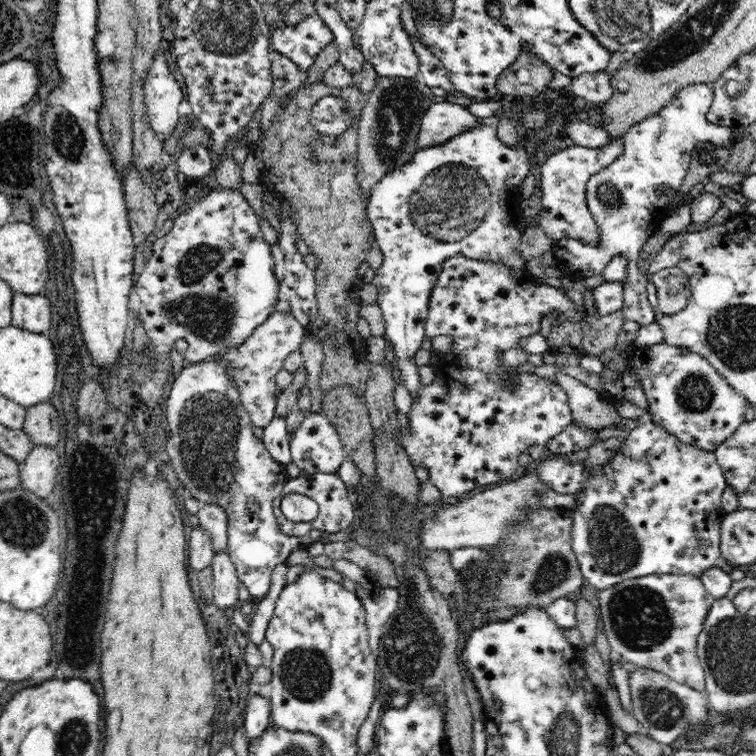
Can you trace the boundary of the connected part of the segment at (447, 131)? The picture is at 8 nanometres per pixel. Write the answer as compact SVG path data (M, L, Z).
M436 100L426 110L420 124L418 143L421 148L430 148L454 139L464 132L480 126L480 117L475 117L460 104L448 100Z

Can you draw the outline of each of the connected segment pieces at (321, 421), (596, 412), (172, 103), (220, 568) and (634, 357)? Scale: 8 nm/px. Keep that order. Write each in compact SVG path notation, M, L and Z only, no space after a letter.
M322 412L306 415L288 443L292 463L303 474L337 475L344 462L340 437Z
M557 372L551 378L567 392L571 417L584 430L601 430L612 425L636 426L641 422L632 418L622 418L613 401L608 401L594 388L576 378Z
M158 52L154 62L152 62L152 67L145 77L143 91L146 107L145 115L147 120L150 121L150 129L154 130L157 138L168 144L179 131L180 112L178 112L178 106L184 100L184 92L182 92L182 88L170 73L170 68L164 62L162 52Z
M226 549L215 554L211 562L213 572L212 593L213 601L219 610L230 612L238 599L238 586L241 580L238 578L236 567L230 559Z
M660 342L654 346L632 346L628 368L635 368L649 403L646 419L654 421L678 440L714 451L744 421L747 400L703 357L686 348Z

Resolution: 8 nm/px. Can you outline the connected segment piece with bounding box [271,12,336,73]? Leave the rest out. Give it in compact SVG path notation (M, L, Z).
M316 12L298 24L277 24L271 32L272 50L288 57L300 71L310 71L320 51L336 36Z

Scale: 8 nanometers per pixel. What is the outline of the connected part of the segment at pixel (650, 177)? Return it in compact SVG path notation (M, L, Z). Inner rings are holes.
M690 84L684 86L678 92L676 98L673 98L656 114L633 124L621 138L624 144L624 152L612 164L609 164L606 168L600 170L600 172L593 174L588 179L585 188L589 211L600 229L600 242L596 246L592 246L581 240L563 239L555 241L551 246L551 251L553 251L556 260L555 268L559 272L562 272L565 278L573 280L578 284L586 278L602 274L604 268L610 264L610 260L614 256L618 256L618 254L626 256L628 266L626 279L623 281L623 307L621 309L624 311L625 320L634 320L641 327L648 326L650 322L654 322L654 310L650 303L648 303L648 297L646 296L646 288L649 281L652 281L652 284L656 287L658 310L666 314L666 316L684 310L688 302L689 282L687 281L686 273L681 268L670 266L670 268L664 268L660 270L661 272L654 272L654 274L649 274L649 276L648 271L644 274L638 269L636 262L638 262L640 250L646 244L646 240L659 230L661 220L672 213L669 205L677 194L678 188L682 186L684 177L687 175L691 161L691 152L696 148L696 144L700 144L700 142L712 142L716 147L722 146L731 150L737 142L737 130L726 126L718 126L717 124L708 122L708 119L706 119L706 112L708 112L712 101L713 94L710 84ZM604 184L615 186L615 189L619 192L619 198L621 198L619 205L604 205L602 201L598 201L600 200L598 190Z

